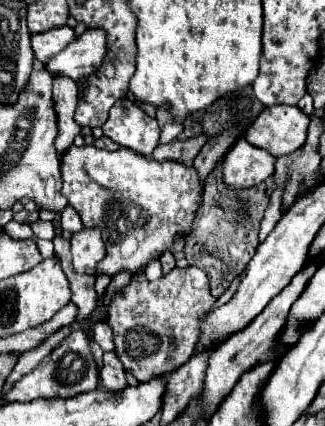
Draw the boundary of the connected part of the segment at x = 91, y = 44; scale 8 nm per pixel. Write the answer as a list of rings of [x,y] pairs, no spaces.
[[[102,28],[86,30],[68,48],[56,54],[46,64],[46,68],[52,74],[64,74],[74,80],[80,80],[82,76],[92,76],[92,72],[96,72],[96,68],[100,68],[100,64],[104,62],[106,38],[108,36],[104,36]]]

